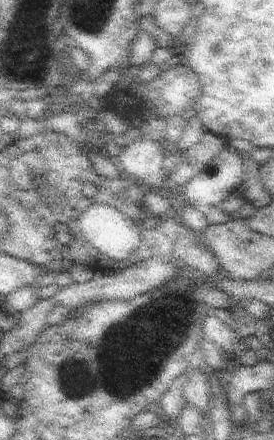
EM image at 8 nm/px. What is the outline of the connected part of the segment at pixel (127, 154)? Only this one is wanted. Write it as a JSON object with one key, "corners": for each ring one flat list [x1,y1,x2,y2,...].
{"corners":[[142,137,140,141,131,141,121,149,116,163,126,176,138,183,147,183,147,187,161,187,168,174,168,143,160,145]]}

